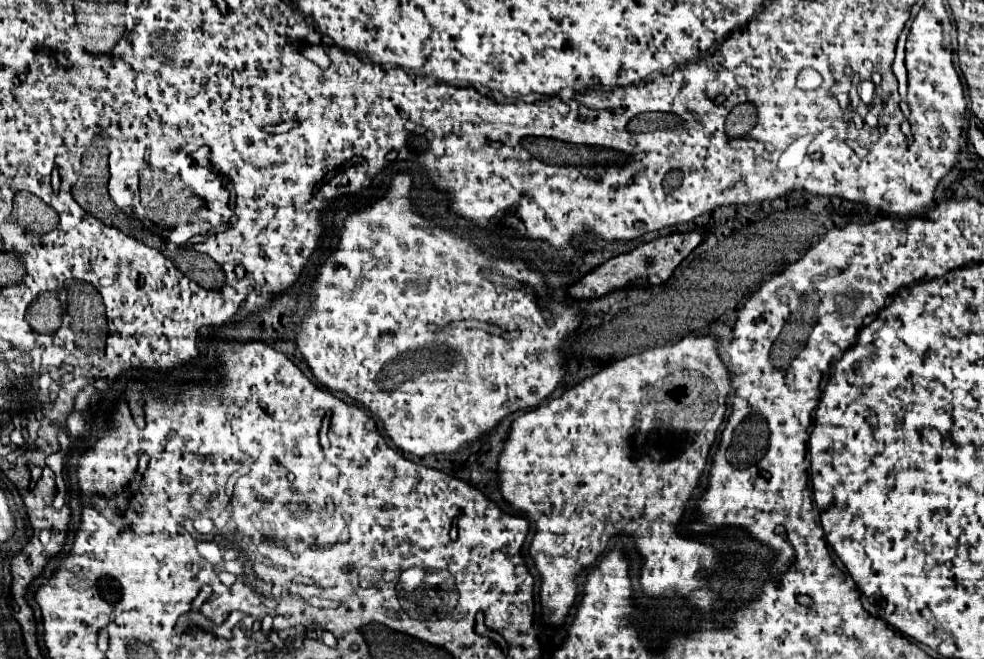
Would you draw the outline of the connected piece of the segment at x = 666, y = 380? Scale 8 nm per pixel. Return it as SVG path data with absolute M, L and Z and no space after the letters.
M685 337L675 345L663 345L663 347L653 347L647 349L643 353L637 355L629 355L625 359L619 359L615 363L611 363L609 367L601 369L597 375L587 377L583 383L575 385L573 389L569 389L563 397L547 401L543 405L539 405L537 409L521 415L519 419L515 419L515 423L511 425L509 437L505 441L505 449L501 451L499 457L499 485L501 485L501 493L505 497L505 501L509 501L515 509L527 513L527 517L531 517L531 521L535 521L537 525L537 533L533 537L533 545L529 549L537 571L541 573L541 605L543 605L543 613L545 613L545 621L559 625L563 623L569 607L575 601L577 595L577 587L575 587L575 573L579 573L583 567L591 565L597 555L601 555L607 547L607 543L617 535L617 533L629 533L633 535L637 549L645 561L643 569L641 569L641 585L647 593L651 595L659 595L665 591L673 591L673 593L683 593L685 597L689 595L689 599L703 599L703 605L717 605L717 603L725 603L723 599L719 599L711 589L699 589L697 595L693 595L693 569L703 569L703 567L713 567L715 565L715 549L711 549L711 545L701 543L693 537L685 537L685 535L677 535L679 531L679 521L681 515L685 511L685 505L693 493L693 489L699 483L699 477L705 469L707 463L707 455L709 449L715 441L717 429L723 423L723 411L725 411L725 399L731 387L731 377L729 371L725 369L725 365L721 363L719 355L717 355L717 341L713 337Z

